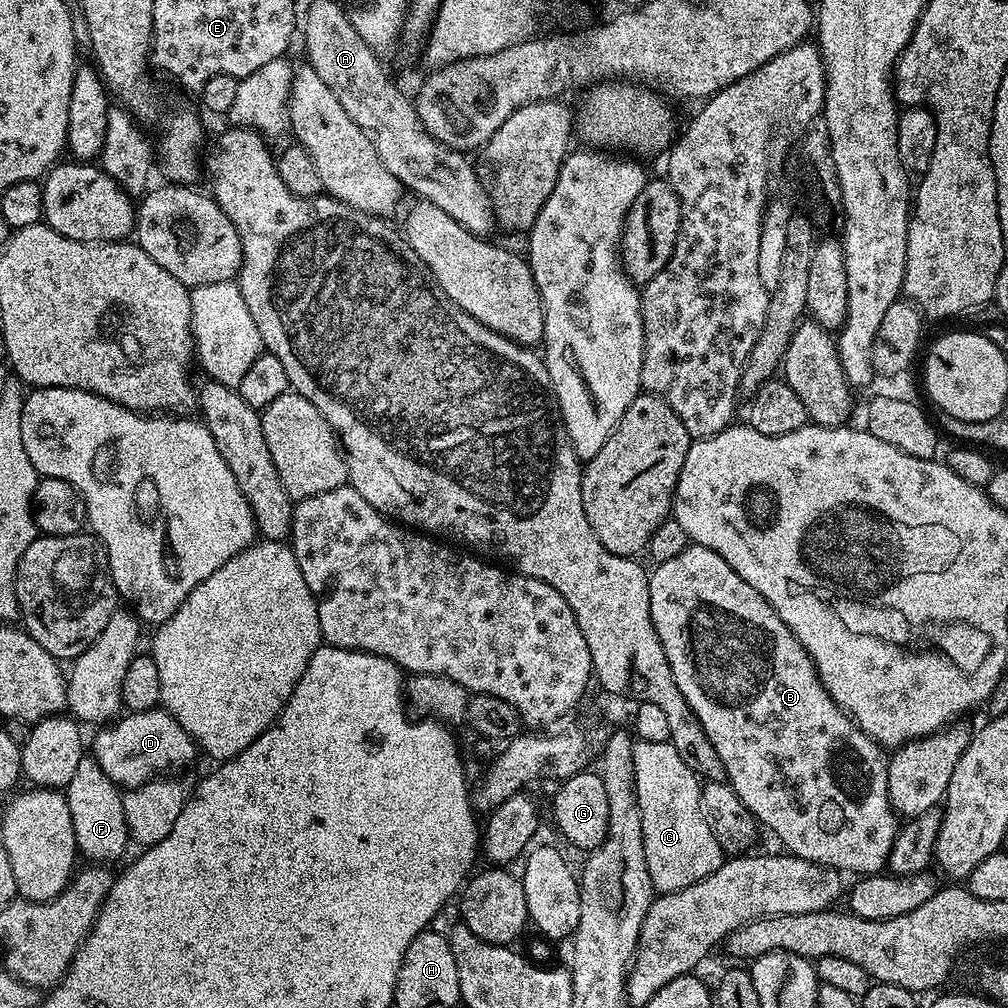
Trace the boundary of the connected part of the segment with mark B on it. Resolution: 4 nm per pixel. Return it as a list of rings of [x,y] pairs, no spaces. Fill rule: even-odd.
[[[692,544],[678,558],[670,558],[670,562],[662,562],[651,569],[648,585],[650,586],[650,614],[654,622],[654,630],[658,630],[658,638],[662,642],[662,650],[666,650],[666,658],[670,662],[670,670],[674,674],[674,682],[678,682],[678,690],[682,690],[682,698],[694,710],[698,722],[702,722],[702,730],[706,730],[706,738],[718,750],[718,758],[722,758],[722,766],[728,775],[727,783],[738,794],[738,798],[746,805],[761,825],[764,824],[785,844],[787,851],[794,856],[801,856],[815,864],[826,868],[834,868],[841,873],[857,872],[857,877],[874,876],[888,868],[890,850],[894,846],[894,838],[898,831],[898,813],[888,799],[888,774],[885,765],[880,764],[881,745],[860,729],[859,724],[837,704],[824,688],[820,673],[812,656],[798,642],[798,638],[782,622],[775,610],[729,566],[722,557],[714,554],[714,550],[703,548],[701,544]]]

